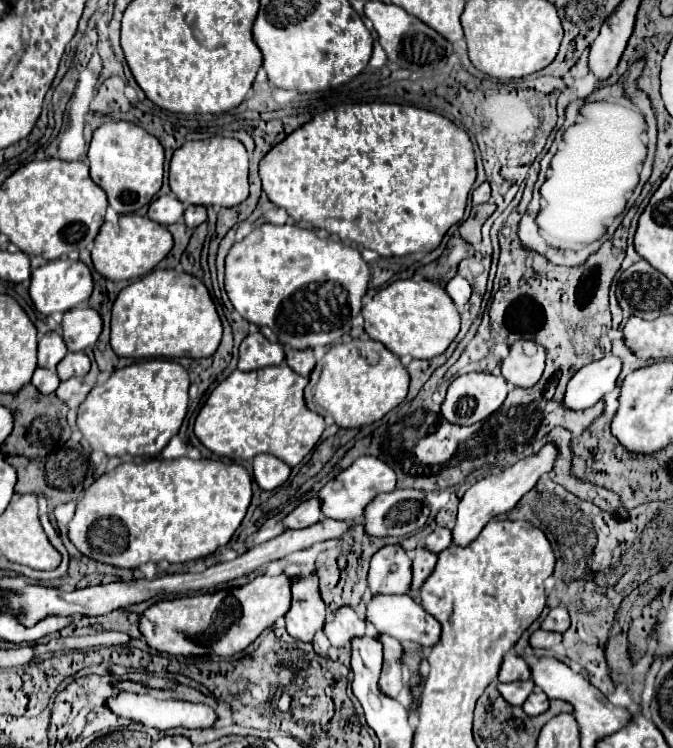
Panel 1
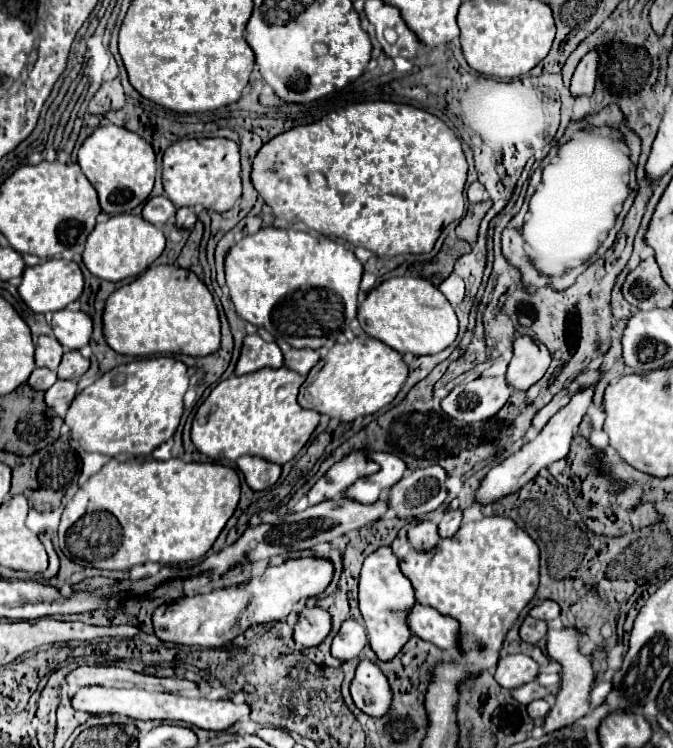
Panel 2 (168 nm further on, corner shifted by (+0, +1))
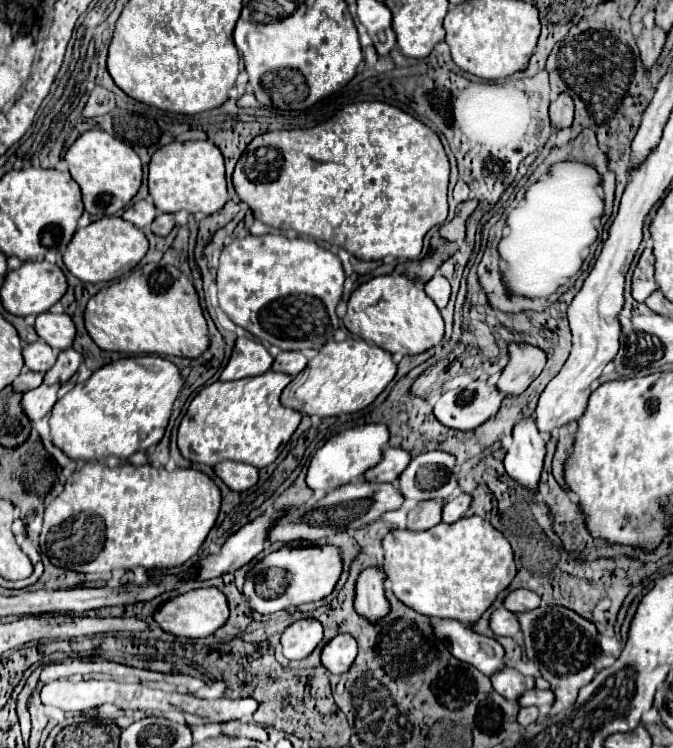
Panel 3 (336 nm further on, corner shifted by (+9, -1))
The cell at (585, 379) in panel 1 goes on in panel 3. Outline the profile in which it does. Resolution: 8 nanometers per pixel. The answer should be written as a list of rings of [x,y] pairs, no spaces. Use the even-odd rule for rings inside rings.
[[[523,418],[513,428],[513,444],[505,456],[505,470],[521,486],[535,490],[543,470],[545,442],[539,436],[535,418]]]

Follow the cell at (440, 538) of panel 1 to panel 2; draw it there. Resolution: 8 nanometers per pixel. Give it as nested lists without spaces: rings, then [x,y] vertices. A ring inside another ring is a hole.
[[[448,510],[440,522],[440,536],[442,538],[448,538],[448,536],[454,536],[456,530],[460,528],[462,524],[462,510]]]

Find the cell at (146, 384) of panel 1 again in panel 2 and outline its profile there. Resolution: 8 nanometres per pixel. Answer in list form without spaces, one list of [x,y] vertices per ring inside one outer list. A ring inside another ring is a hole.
[[[172,356],[142,358],[108,370],[94,384],[78,392],[64,422],[70,426],[72,438],[86,452],[148,456],[174,436],[182,418],[182,398],[188,386],[190,376],[184,362]]]

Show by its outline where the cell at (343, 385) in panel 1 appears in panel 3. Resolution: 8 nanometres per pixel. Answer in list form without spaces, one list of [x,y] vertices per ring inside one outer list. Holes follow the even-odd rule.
[[[347,338],[345,342],[329,342],[319,350],[319,354],[313,360],[309,360],[307,380],[303,386],[297,388],[295,400],[291,406],[301,414],[309,414],[309,416],[315,414],[319,418],[353,414],[353,412],[367,408],[385,390],[385,386],[395,378],[395,372],[397,372],[397,364],[391,360],[391,354],[379,348],[377,344],[367,344],[365,340],[353,340],[353,338]]]

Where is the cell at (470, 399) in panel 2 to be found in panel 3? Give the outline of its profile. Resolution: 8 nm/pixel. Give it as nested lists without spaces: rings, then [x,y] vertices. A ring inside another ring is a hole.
[[[475,380],[467,388],[445,392],[435,404],[435,418],[455,430],[473,430],[497,414],[501,400],[497,386]]]

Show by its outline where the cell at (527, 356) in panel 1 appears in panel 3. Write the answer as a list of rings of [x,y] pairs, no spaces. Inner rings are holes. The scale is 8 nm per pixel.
[[[511,342],[509,344],[509,364],[505,366],[497,388],[503,394],[517,396],[523,394],[529,384],[541,374],[545,366],[545,352],[537,346],[523,344],[523,342]]]

